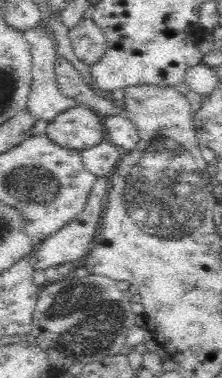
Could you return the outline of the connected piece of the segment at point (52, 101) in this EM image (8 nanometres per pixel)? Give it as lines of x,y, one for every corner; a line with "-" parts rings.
37,26
35,29
25,31
24,37
30,44
30,53
32,54
32,85
26,107
29,116
35,118
35,120
51,122
57,115
64,113
67,109
81,107
82,105
79,102
67,98
57,86
54,68
59,56
56,52
56,43
48,35
48,31
43,26

